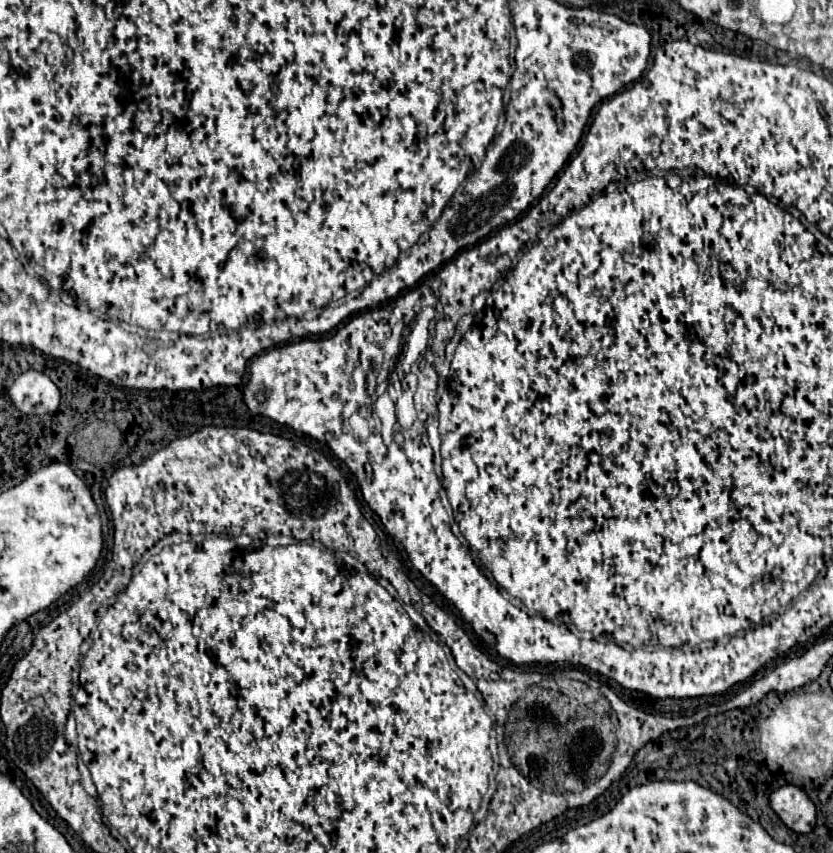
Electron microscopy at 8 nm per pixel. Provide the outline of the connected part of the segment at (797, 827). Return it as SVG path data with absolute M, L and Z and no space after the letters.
M781 786L779 790L775 790L769 796L771 808L775 810L775 814L781 818L781 822L791 828L793 832L805 834L811 832L815 826L815 804L809 800L809 796L793 786Z

